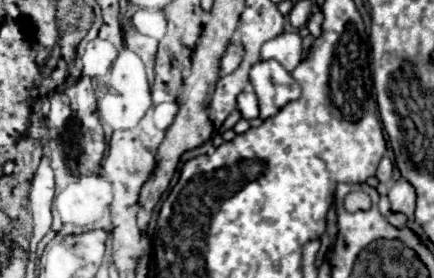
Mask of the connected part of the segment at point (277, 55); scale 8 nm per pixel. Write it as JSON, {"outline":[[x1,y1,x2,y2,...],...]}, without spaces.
{"outline":[[282,32,274,40,268,40,262,46,262,60,274,58,288,72,292,72,302,62,302,38,298,32]]}

